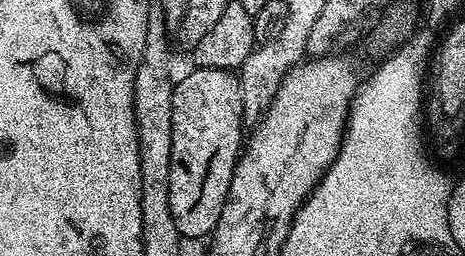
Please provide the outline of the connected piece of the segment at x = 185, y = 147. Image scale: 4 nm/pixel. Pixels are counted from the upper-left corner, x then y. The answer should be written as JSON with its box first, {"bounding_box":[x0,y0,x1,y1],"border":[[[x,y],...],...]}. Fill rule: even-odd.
{"bounding_box":[171,68,243,238],"border":[[[190,68],[185,78],[173,87],[171,99],[171,215],[182,237],[208,238],[219,223],[237,158],[243,148],[243,99],[237,73],[227,69]]]}

